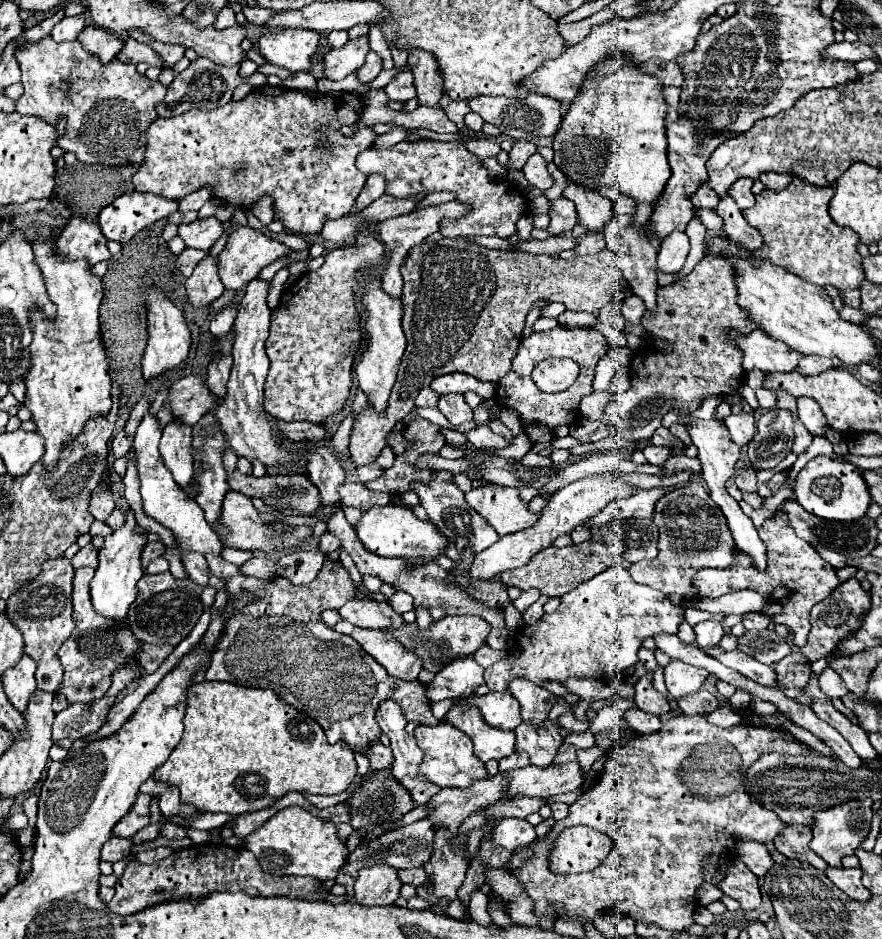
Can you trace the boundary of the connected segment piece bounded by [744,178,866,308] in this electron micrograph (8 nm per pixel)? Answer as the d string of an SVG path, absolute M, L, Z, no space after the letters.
M798 178L782 190L764 190L758 194L756 206L744 210L744 218L762 234L764 246L746 252L746 258L754 266L768 260L818 286L832 284L842 292L846 306L860 308L860 284L866 280L862 256L856 250L860 240L852 228L842 228L830 218L828 202L832 196L834 188L810 188L810 184L802 184Z

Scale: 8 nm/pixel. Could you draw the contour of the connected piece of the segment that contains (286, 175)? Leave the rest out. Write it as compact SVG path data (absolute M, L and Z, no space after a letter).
M276 86L254 88L244 100L228 102L222 108L202 112L190 110L174 118L156 118L146 130L144 162L132 182L138 192L150 192L172 200L210 186L220 204L252 210L262 196L272 198L274 220L280 220L292 234L318 234L326 220L340 218L354 206L366 174L354 166L356 156L370 148L376 134L372 128L356 128L354 138L342 136L342 126L356 126L362 116L362 98L348 92L310 98L302 90Z

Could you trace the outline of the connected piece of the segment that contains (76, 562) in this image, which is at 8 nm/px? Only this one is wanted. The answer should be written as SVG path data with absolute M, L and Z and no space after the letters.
M86 544L86 546L80 548L80 552L72 558L72 566L74 566L74 568L82 568L82 566L96 568L96 566L98 566L98 550L96 550L92 544Z

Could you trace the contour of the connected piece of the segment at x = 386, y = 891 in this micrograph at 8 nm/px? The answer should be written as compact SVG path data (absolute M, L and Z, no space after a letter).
M374 864L358 872L354 898L364 906L388 906L398 898L398 870L388 864Z

